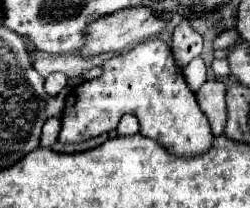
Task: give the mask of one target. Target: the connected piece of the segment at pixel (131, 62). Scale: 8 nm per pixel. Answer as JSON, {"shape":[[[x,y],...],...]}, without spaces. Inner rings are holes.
{"shape":[[[151,39],[145,41],[125,53],[119,53],[107,61],[103,61],[101,65],[103,73],[97,79],[85,81],[77,87],[73,87],[67,95],[67,107],[63,111],[61,117],[61,133],[59,133],[59,141],[61,143],[79,143],[85,141],[89,137],[97,137],[101,133],[109,133],[117,127],[121,115],[131,113],[139,119],[141,125],[141,133],[153,141],[157,141],[159,145],[163,145],[165,149],[169,149],[169,153],[179,155],[179,157],[195,157],[195,155],[203,155],[205,151],[209,151],[213,147],[213,133],[211,133],[211,125],[207,115],[201,111],[195,93],[187,87],[185,79],[183,79],[183,71],[177,67],[171,49],[161,41],[161,39]]]}

